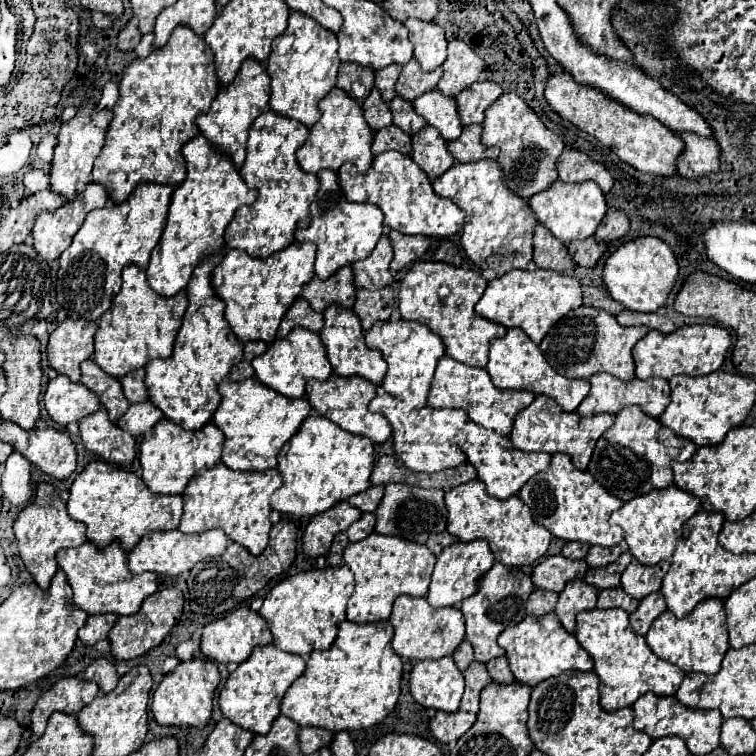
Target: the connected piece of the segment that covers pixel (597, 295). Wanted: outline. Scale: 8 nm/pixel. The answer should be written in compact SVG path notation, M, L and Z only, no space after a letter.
M594 286L584 288L584 302L582 304L592 306L592 308L602 308L602 310L610 312L612 316L616 316L616 314L620 314L624 310L624 306L620 302L610 298L606 288L594 288Z

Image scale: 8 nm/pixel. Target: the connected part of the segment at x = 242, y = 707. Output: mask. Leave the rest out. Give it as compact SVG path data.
M258 646L252 650L250 658L242 662L236 672L232 672L224 684L224 690L220 692L220 710L222 714L238 724L244 730L250 730L254 734L266 734L270 732L270 726L274 718L280 716L280 702L290 688L290 684L304 672L306 662L298 654L282 652L276 646Z

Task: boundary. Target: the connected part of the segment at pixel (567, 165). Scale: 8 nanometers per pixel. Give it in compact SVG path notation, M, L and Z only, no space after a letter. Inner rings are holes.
M566 150L566 152L562 152L560 158L558 158L558 162L556 162L556 170L558 170L558 178L562 182L574 184L574 182L592 180L592 182L596 182L600 186L600 190L604 194L614 184L610 172L602 164L590 160L586 154L582 154L578 150Z

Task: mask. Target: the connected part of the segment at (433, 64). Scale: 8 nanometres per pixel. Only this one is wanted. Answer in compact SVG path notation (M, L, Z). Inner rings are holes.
M408 18L404 26L410 32L410 42L414 44L414 58L420 62L422 70L432 72L446 60L446 34L434 22L424 22L418 18Z

